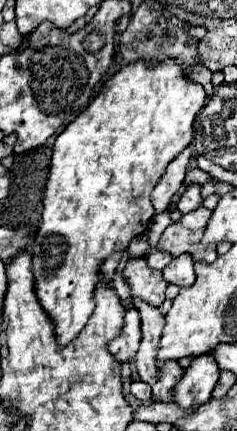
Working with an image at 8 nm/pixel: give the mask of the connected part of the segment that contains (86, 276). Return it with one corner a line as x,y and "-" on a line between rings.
167,58
167,60
159,60
159,62
147,62
147,60
135,60
131,64
125,64
123,68
119,68
99,90
99,94
93,98
93,102
57,136
55,144
53,144
53,156
51,156
51,166
49,166
49,180
45,186
45,196
43,196
43,214
41,214
41,224
35,236
35,244
33,244
33,274
35,274
35,290
37,296
41,300
41,306
45,312
51,314
51,320
55,322
55,332
57,332
57,340
61,346
69,344
79,330
83,330
83,326
87,324
89,316
93,314
93,288
97,284
97,274
101,270
101,264
105,262
105,258
109,254
113,254
115,250
125,250
129,246
129,242
135,236
141,236
149,222
155,216
153,204
151,204
151,192
155,188
155,184
159,182
159,178
163,176
167,164
193,140
193,122
197,112
205,106
205,90
201,84
195,84
187,78
187,72
181,68
181,64
175,58

